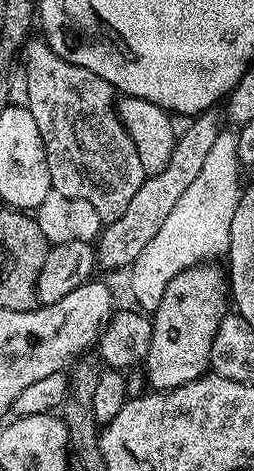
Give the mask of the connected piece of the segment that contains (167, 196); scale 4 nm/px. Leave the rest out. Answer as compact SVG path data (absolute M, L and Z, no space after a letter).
M217 108L207 109L204 113L191 116L190 126L177 134L172 158L158 173L147 176L145 183L136 191L135 197L128 203L118 220L109 222L99 234L95 246L95 260L106 269L129 268L139 257L141 251L160 231L161 224L168 219L169 212L188 191L188 186L196 180L196 175L204 171L204 162L212 151L212 143L216 143L219 133L223 132L224 121Z

